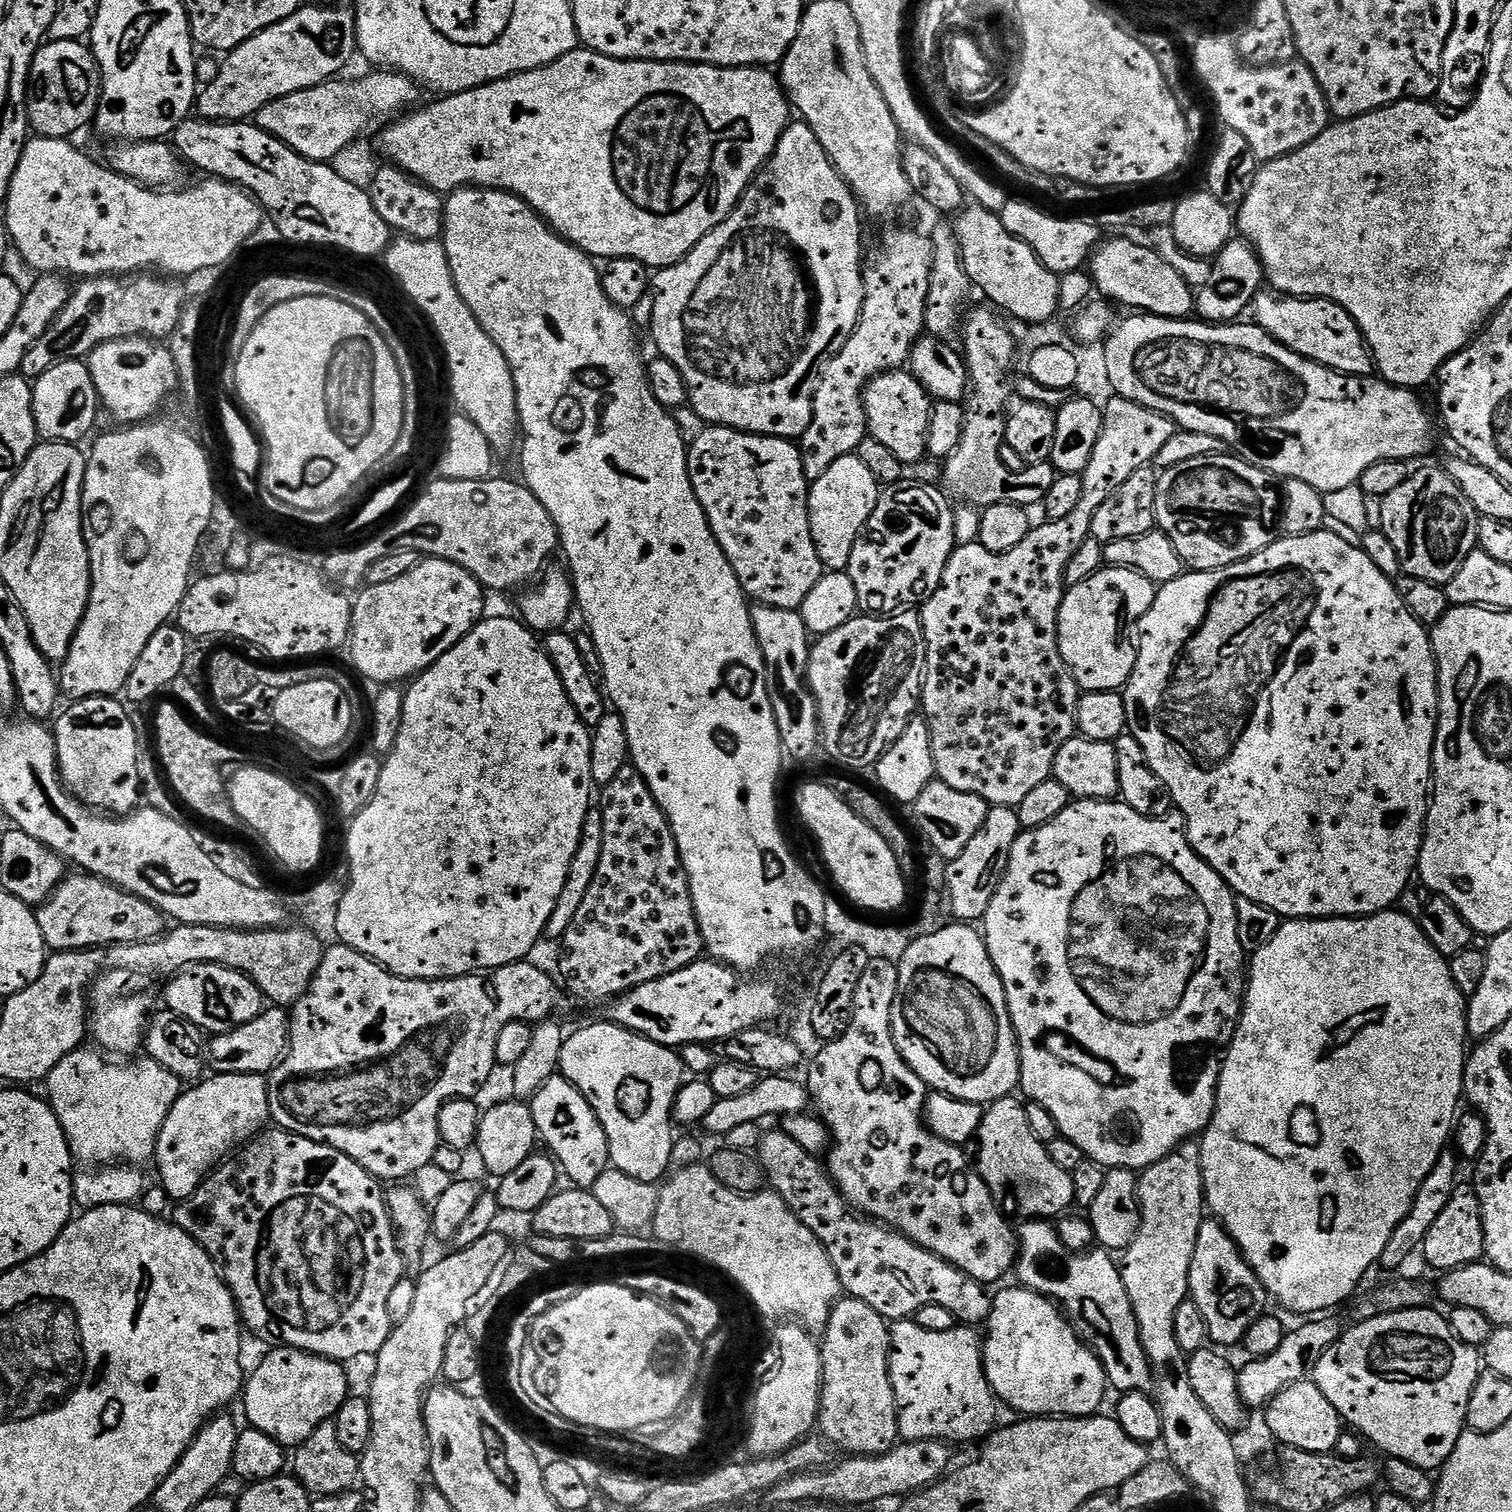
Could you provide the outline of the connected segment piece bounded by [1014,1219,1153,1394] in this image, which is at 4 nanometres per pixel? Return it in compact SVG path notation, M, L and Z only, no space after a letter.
M1043 1219L1021 1224L1024 1225L1018 1228L1018 1255L1014 1265L1014 1276L1020 1279L1017 1281L1031 1292L1062 1305L1069 1325L1075 1327L1077 1336L1102 1362L1109 1385L1116 1387L1117 1393L1148 1392L1153 1387L1152 1371L1117 1261L1112 1261L1104 1250L1071 1252L1062 1246L1055 1227Z

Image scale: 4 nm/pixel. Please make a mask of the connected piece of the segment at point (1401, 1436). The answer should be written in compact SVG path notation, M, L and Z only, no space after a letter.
M1435 1307L1419 1308L1418 1310L1402 1310L1398 1314L1382 1314L1378 1318L1370 1318L1353 1323L1340 1337L1339 1342L1330 1346L1322 1354L1314 1369L1314 1379L1318 1390L1330 1398L1330 1406L1338 1410L1341 1420L1349 1429L1355 1430L1369 1445L1381 1448L1385 1457L1410 1462L1414 1466L1425 1470L1439 1470L1444 1467L1445 1462L1454 1454L1454 1446L1458 1446L1458 1438L1466 1430L1468 1422L1468 1407L1470 1406L1470 1394L1474 1394L1474 1386L1478 1382L1482 1371L1482 1356L1477 1349L1472 1348L1466 1342L1462 1342L1452 1332L1447 1319L1435 1312Z

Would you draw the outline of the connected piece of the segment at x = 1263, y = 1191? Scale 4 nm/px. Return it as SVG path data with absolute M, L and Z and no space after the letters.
M1385 910L1385 911L1383 911L1383 912L1376 912L1376 913L1374 913L1374 915L1372 915L1372 916L1358 916L1358 917L1355 917L1355 918L1309 918L1309 919L1307 919L1307 920L1297 920L1297 919L1295 919L1295 918L1288 918L1288 919L1285 919L1285 920L1284 920L1284 921L1283 921L1283 923L1281 923L1281 926L1280 926L1280 929L1279 929L1279 930L1278 930L1278 934L1274 934L1274 938L1270 938L1270 942L1266 942L1266 946L1262 946L1262 950L1258 950L1258 951L1257 951L1257 952L1255 952L1255 953L1254 953L1254 955L1253 955L1253 956L1252 956L1252 957L1251 957L1251 960L1250 960L1250 975L1249 975L1249 976L1248 976L1248 977L1247 977L1247 980L1246 980L1246 995L1245 995L1245 997L1244 997L1244 1011L1243 1011L1243 1012L1241 1012L1241 1014L1240 1014L1240 1022L1239 1022L1239 1024L1237 1024L1237 1026L1236 1026L1236 1032L1235 1032L1235 1033L1234 1033L1234 1035L1232 1035L1232 1042L1231 1042L1231 1044L1229 1044L1229 1045L1228 1045L1228 1047L1227 1047L1227 1049L1226 1049L1226 1051L1225 1051L1225 1053L1224 1053L1224 1055L1223 1055L1223 1057L1222 1057L1222 1063L1221 1063L1221 1065L1220 1065L1220 1081L1219 1081L1219 1082L1218 1082L1218 1086L1217 1086L1217 1087L1216 1087L1216 1105L1215 1105L1215 1106L1214 1106L1214 1114L1213 1114L1213 1115L1212 1115L1212 1120L1211 1120L1211 1121L1210 1121L1210 1123L1208 1123L1208 1126L1207 1126L1207 1128L1205 1128L1205 1129L1204 1129L1204 1131L1203 1131L1203 1133L1202 1133L1202 1135L1201 1135L1201 1136L1200 1136L1200 1137L1199 1137L1199 1140L1198 1140L1198 1143L1199 1143L1199 1146L1200 1146L1200 1165L1201 1165L1201 1166L1202 1166L1202 1178L1203 1178L1203 1179L1204 1179L1204 1199L1205 1199L1205 1201L1206 1201L1206 1208L1207 1208L1207 1211L1208 1211L1208 1212L1209 1212L1209 1213L1211 1213L1211 1215L1212 1215L1212 1216L1213 1216L1213 1217L1215 1217L1215 1219L1217 1219L1217 1220L1219 1220L1219 1221L1220 1221L1220 1223L1221 1223L1221 1224L1223 1224L1223 1226L1224 1226L1224 1228L1225 1228L1225 1229L1226 1229L1226 1230L1227 1230L1227 1231L1228 1231L1228 1232L1229 1232L1229 1234L1231 1234L1231 1236L1232 1236L1232 1240L1233 1240L1233 1242L1234 1242L1234 1243L1235 1243L1235 1244L1236 1244L1236 1245L1237 1245L1237 1246L1239 1246L1239 1247L1240 1247L1240 1252L1241 1252L1241 1254L1243 1254L1243 1255L1244 1255L1244 1260L1245 1260L1245 1261L1246 1261L1246 1262L1247 1262L1247 1263L1248 1263L1248 1265L1250 1265L1250 1267L1252 1267L1252 1269L1253 1269L1253 1270L1254 1270L1254 1274L1258 1274L1258 1278L1259 1278L1259 1279L1260 1279L1260 1281L1261 1281L1261 1282L1262 1282L1262 1286L1263 1286L1263 1287L1264 1287L1264 1288L1265 1288L1265 1289L1266 1289L1266 1291L1268 1291L1268 1294L1269 1294L1269 1297L1271 1297L1271 1299L1272 1299L1272 1300L1273 1300L1273 1301L1275 1301L1275 1303L1276 1303L1276 1300L1277 1300L1277 1302L1278 1302L1278 1303L1280 1303L1280 1304L1281 1304L1281 1306L1282 1306L1282 1307L1284 1307L1284 1308L1289 1308L1289 1310L1290 1310L1290 1311L1292 1311L1292 1312L1312 1312L1312 1313L1308 1313L1308 1314L1324 1314L1324 1313L1327 1313L1327 1312L1324 1312L1324 1311L1326 1311L1326 1310L1327 1310L1327 1308L1336 1308L1336 1307L1338 1307L1338 1306L1339 1306L1339 1304L1340 1304L1340 1303L1342 1303L1342 1302L1343 1302L1343 1300L1348 1300L1348 1299L1349 1299L1349 1300L1348 1300L1348 1301L1351 1301L1351 1300L1352 1300L1352 1299L1353 1299L1353 1297L1355 1297L1355 1296L1356 1296L1356 1295L1357 1295L1357 1292L1356 1292L1356 1287L1358 1287L1358 1286L1359 1286L1359 1284L1360 1284L1360 1283L1362 1283L1362 1282L1363 1282L1363 1280L1364 1280L1364 1275L1366 1275L1366 1274L1367 1274L1367 1272L1368 1272L1368 1271L1370 1271L1370 1270L1371 1270L1371 1268L1372 1268L1372 1267L1373 1267L1373 1268L1374 1268L1374 1269L1375 1269L1375 1268L1376 1268L1376 1267L1377 1267L1377 1265L1379 1265L1379 1263L1380 1263L1380 1255L1381 1255L1381 1254L1382 1254L1382 1250L1386 1250L1386 1242L1390 1242L1390 1234L1394 1234L1394 1230L1395 1230L1395 1229L1396 1229L1396 1227L1398 1227L1398 1225L1399 1225L1399 1224L1400 1224L1400 1223L1401 1223L1401 1222L1402 1222L1402 1218L1406 1218L1406 1214L1410 1214L1410 1210L1411 1210L1411 1209L1412 1209L1412 1203L1413 1203L1413 1202L1414 1202L1414 1198L1415 1198L1415 1197L1416 1197L1416 1195L1417 1195L1417 1194L1418 1194L1418 1186L1422 1186L1422 1182L1426 1182L1426 1174L1430 1174L1430 1170L1434 1170L1434 1162L1438 1162L1438 1158L1439 1158L1439 1157L1440 1157L1440 1155L1442 1155L1442 1154L1443 1154L1443 1153L1444 1153L1444 1152L1445 1152L1445 1151L1446 1151L1446 1149L1447 1149L1447 1148L1448 1148L1448 1147L1449 1147L1449 1144L1450 1144L1450 1137L1451 1137L1451 1136L1452 1136L1452 1135L1453 1135L1453 1132L1454 1132L1454 1125L1455 1125L1455 1123L1456 1123L1456 1121L1457 1121L1457 1119L1458 1119L1458 1113L1459 1113L1459 1112L1460 1112L1460 1111L1461 1111L1461 1108L1460 1108L1460 1100L1461 1100L1461 1104L1462 1104L1462 1097L1463 1097L1463 1096L1464 1096L1464 1062L1465 1062L1465 1059L1466 1059L1466 1047L1465 1047L1465 1048L1464 1048L1464 1043L1466 1043L1466 1042L1468 1042L1468 1043L1469 1043L1469 1040L1470 1040L1470 1037L1469 1037L1469 1034L1468 1034L1468 1018L1467 1018L1467 1015L1466 1015L1466 997L1464 997L1464 995L1462 995L1462 994L1461 994L1461 993L1460 993L1460 991L1459 991L1459 990L1458 990L1458 986L1454 986L1454 978L1453 978L1453 977L1452 977L1452 975L1451 975L1451 974L1450 974L1450 966L1449 966L1449 965L1448 965L1448 960L1447 960L1447 959L1446 959L1446 957L1445 957L1445 956L1443 956L1443 955L1442 955L1442 954L1438 954L1438 950L1434 950L1434 946L1433 946L1433 945L1432 945L1432 944L1431 944L1431 943L1430 943L1430 942L1429 942L1429 940L1428 940L1428 939L1427 939L1427 938L1426 938L1426 934L1425 934L1425 933L1424 933L1424 931L1422 931L1422 930L1421 930L1421 929L1420 929L1420 925L1419 925L1419 923L1417 923L1417 921L1416 921L1416 920L1415 920L1415 919L1412 919L1412 918L1411 918L1411 916L1407 916L1407 915L1406 915L1406 914L1405 914L1405 913L1404 913L1404 912L1402 912L1402 911L1399 911L1399 910Z

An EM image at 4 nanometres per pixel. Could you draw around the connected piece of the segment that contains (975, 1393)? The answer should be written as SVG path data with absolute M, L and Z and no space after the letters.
M909 1318L891 1325L890 1342L888 1369L894 1386L901 1441L980 1442L992 1435L998 1424L998 1401L984 1373L982 1336L975 1327L922 1330L915 1319Z

